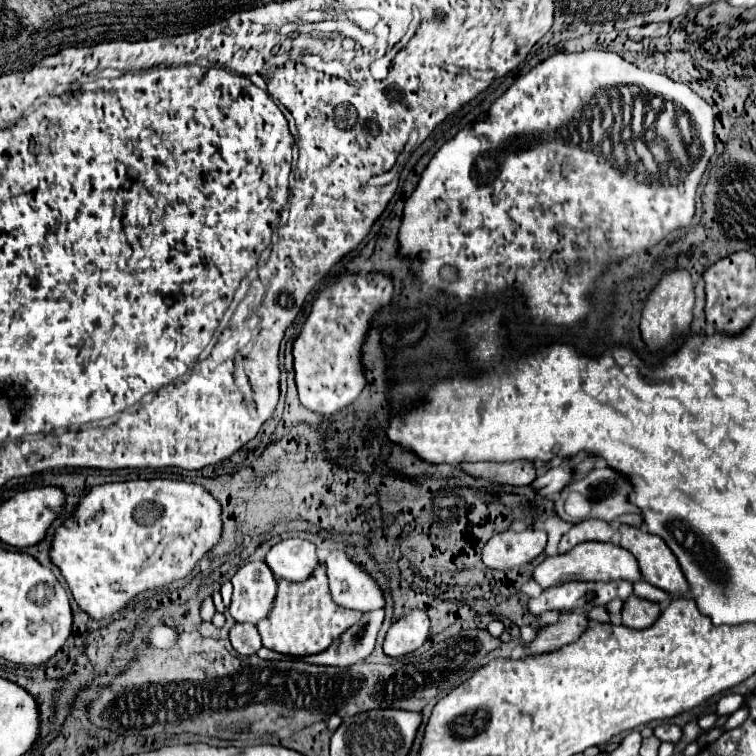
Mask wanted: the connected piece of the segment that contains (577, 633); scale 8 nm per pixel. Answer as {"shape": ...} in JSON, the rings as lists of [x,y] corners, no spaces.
{"shape":[[[585,611],[563,613],[555,625],[545,625],[543,629],[539,629],[537,637],[529,643],[527,655],[547,653],[563,645],[569,645],[577,641],[587,627],[589,627],[589,617]]]}

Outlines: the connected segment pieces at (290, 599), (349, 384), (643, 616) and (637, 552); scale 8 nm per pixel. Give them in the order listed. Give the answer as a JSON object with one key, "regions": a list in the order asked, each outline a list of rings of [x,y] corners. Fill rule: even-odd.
{"regions":[[[[321,563],[321,567],[317,567],[317,571],[305,583],[289,583],[285,579],[283,581],[279,579],[273,615],[269,615],[269,619],[263,619],[257,625],[257,629],[261,633],[263,645],[269,647],[271,651],[293,657],[305,657],[325,651],[359,619],[361,619],[359,611],[345,611],[333,603],[327,587],[325,565]]],[[[381,273],[365,277],[347,275],[335,285],[325,287],[311,307],[293,343],[293,369],[301,403],[317,413],[333,415],[351,405],[365,387],[363,343],[373,325],[373,319],[391,301],[393,283]]],[[[631,595],[623,605],[623,625],[631,629],[647,629],[661,615],[661,605]]],[[[621,525],[621,547],[637,561],[647,583],[667,593],[687,593],[687,579],[663,539],[633,525]]]]}

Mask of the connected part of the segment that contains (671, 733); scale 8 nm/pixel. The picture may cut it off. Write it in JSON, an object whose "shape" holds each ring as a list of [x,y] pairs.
{"shape":[[[665,723],[665,725],[659,725],[655,729],[655,735],[661,739],[661,741],[671,741],[671,743],[677,743],[679,737],[681,737],[681,729],[673,723]]]}

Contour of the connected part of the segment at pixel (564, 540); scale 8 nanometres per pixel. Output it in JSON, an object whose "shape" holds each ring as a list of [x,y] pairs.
{"shape":[[[601,519],[581,521],[581,523],[573,525],[567,535],[561,537],[561,541],[559,541],[559,553],[567,553],[577,543],[583,543],[583,541],[609,541],[611,535],[613,535],[611,525],[605,523],[605,521],[601,521]]]}

